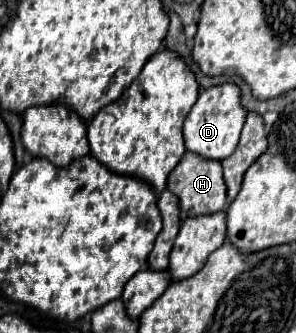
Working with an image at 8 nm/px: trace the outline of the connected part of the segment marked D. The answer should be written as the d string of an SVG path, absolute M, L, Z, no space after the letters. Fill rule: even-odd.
M231 83L209 87L199 95L199 99L191 107L191 111L183 123L185 147L187 147L187 151L191 151L203 159L223 161L237 149L237 141L239 141L243 123L245 123L245 109L239 103L239 87L231 85Z

